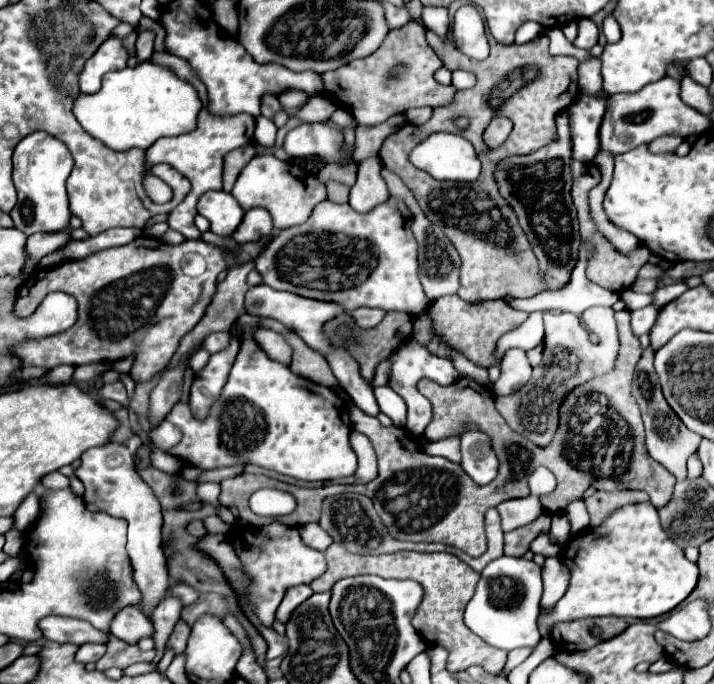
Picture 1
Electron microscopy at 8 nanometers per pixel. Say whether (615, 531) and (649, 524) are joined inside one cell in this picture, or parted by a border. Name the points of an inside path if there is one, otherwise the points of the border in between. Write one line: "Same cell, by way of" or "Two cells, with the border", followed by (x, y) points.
Same cell, by way of (647, 530)

